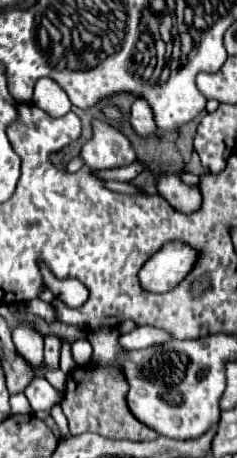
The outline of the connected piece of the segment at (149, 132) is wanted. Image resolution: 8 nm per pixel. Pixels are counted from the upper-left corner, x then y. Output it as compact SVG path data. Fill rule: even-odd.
M137 98L131 106L131 116L129 116L129 122L131 122L131 128L135 130L137 136L141 136L143 140L145 138L153 138L157 136L159 128L153 120L153 110L149 108L149 102L145 98Z

